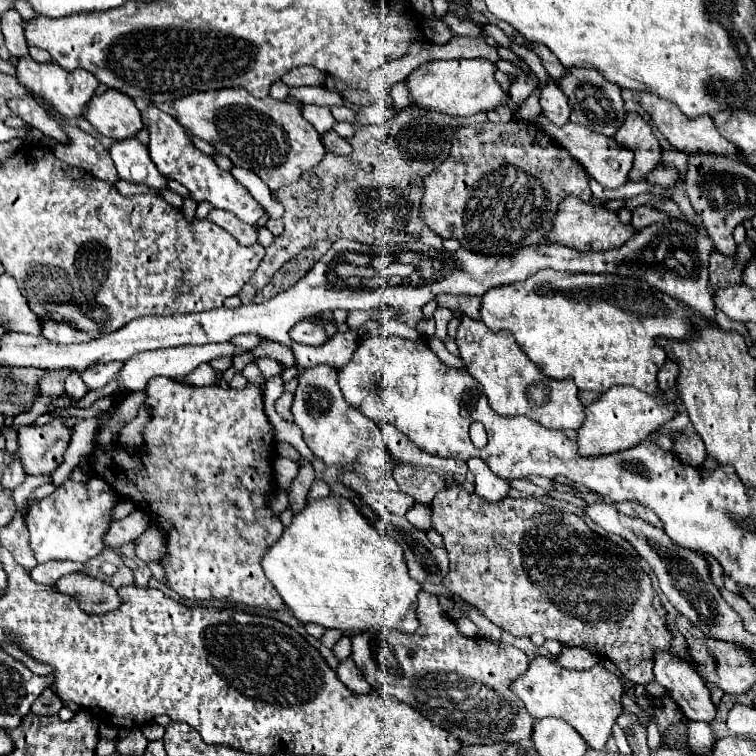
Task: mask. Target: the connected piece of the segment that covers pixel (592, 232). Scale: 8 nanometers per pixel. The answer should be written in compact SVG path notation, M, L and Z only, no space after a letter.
M576 196L564 198L564 202L562 202L562 206L558 206L558 214L554 216L554 222L550 226L550 234L546 236L548 244L570 246L570 248L582 250L582 252L614 250L614 248L622 246L622 242L626 242L628 238L632 238L632 228L624 226L618 220L616 212L604 210L600 206L592 206L588 202L582 202Z

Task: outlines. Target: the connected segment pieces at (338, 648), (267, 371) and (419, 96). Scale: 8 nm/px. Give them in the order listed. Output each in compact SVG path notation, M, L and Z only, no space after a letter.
M342 636L336 644L334 644L334 654L338 660L344 660L350 656L350 636Z
M256 358L254 362L256 362L258 370L260 370L266 378L272 378L272 376L274 376L274 372L278 372L278 370L282 368L276 360L270 360L270 358Z
M476 58L476 60L434 60L434 62L424 62L418 66L412 74L404 78L406 88L410 92L412 104L434 110L440 114L450 114L450 116L472 116L476 112L488 112L496 108L498 104L508 104L510 108L516 108L516 104L506 96L500 88L500 84L494 80L496 66L488 60Z

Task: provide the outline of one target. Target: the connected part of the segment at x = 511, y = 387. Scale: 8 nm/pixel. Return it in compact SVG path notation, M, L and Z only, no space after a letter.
M462 316L456 344L460 358L464 360L468 374L476 378L490 402L490 408L502 416L526 416L548 430L568 430L578 428L584 420L584 408L576 396L578 388L572 378L554 380L544 376L522 348L514 342L512 334L494 334L482 320L472 320Z

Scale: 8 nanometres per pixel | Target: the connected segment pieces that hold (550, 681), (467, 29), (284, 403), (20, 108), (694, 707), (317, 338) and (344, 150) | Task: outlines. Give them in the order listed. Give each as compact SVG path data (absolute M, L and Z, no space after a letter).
M538 656L530 662L526 674L522 674L510 684L510 690L524 702L532 718L560 718L568 722L590 748L602 750L606 746L606 740L612 736L612 726L616 718L622 714L620 686L620 678L602 664L578 672L562 668L554 658Z
M446 12L446 16L442 18L448 26L450 26L450 30L456 34L456 36L478 36L482 30L478 28L478 26L474 26L472 22L462 22L462 20L458 20L452 12Z
M284 392L280 398L278 398L278 402L276 402L276 412L286 420L286 422L292 422L292 414L290 414L290 406L292 406L292 400L294 398L294 394L292 392Z
M22 96L22 98L14 98L6 102L8 108L12 110L12 114L20 116L24 122L28 122L30 126L42 130L46 136L52 136L54 140L58 140L60 144L70 144L70 138L66 138L66 132L60 128L60 124L56 120L52 120L44 108L32 98L32 96Z
M654 650L654 676L658 684L672 692L672 698L690 720L712 722L716 706L690 660L672 650Z
M308 320L298 322L292 330L290 330L290 338L298 344L306 344L306 346L322 346L328 342L326 332L320 326L310 324Z
M334 130L326 132L324 138L322 138L322 142L324 142L324 146L326 146L330 152L334 152L334 154L350 154L350 150L352 150L350 142L344 140L342 136L334 134Z

